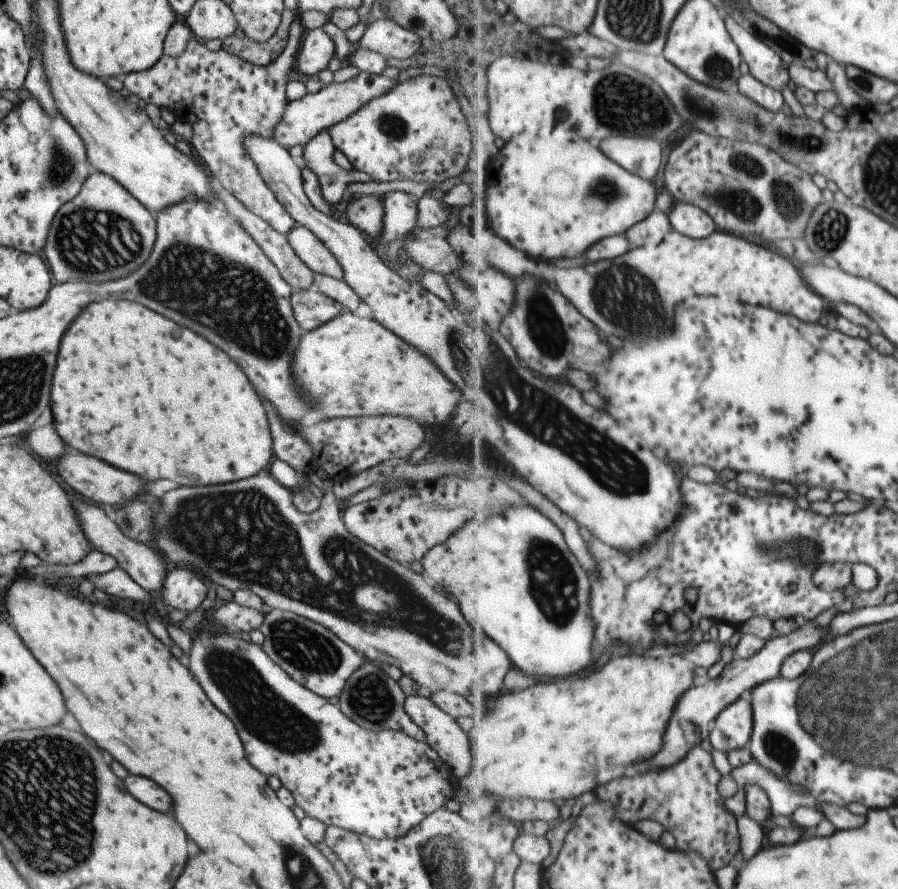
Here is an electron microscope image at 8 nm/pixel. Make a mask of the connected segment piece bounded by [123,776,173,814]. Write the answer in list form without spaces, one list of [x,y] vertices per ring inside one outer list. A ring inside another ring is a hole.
[[[127,776],[127,778],[123,780],[123,786],[125,786],[125,790],[127,790],[135,800],[139,800],[141,804],[145,804],[145,806],[151,808],[151,810],[169,814],[171,808],[173,808],[169,794],[167,794],[163,788],[159,788],[157,784],[153,784],[151,780],[147,780],[147,778]]]

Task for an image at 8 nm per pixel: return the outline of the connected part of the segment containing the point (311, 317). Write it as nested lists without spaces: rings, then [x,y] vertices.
[[[315,288],[292,290],[290,307],[303,332],[317,328],[341,313],[342,306]]]

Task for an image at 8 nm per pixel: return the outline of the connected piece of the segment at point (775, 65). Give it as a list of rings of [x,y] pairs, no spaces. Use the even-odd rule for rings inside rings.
[[[731,16],[725,17],[725,20],[728,32],[739,46],[743,60],[757,80],[781,92],[788,88],[787,84],[792,77],[790,66],[785,60],[771,46],[755,38],[741,24],[737,24]]]

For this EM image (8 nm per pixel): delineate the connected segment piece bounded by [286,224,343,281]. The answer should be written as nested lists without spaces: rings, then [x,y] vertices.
[[[295,224],[286,234],[289,246],[314,274],[342,281],[343,272],[335,256],[308,228]]]

